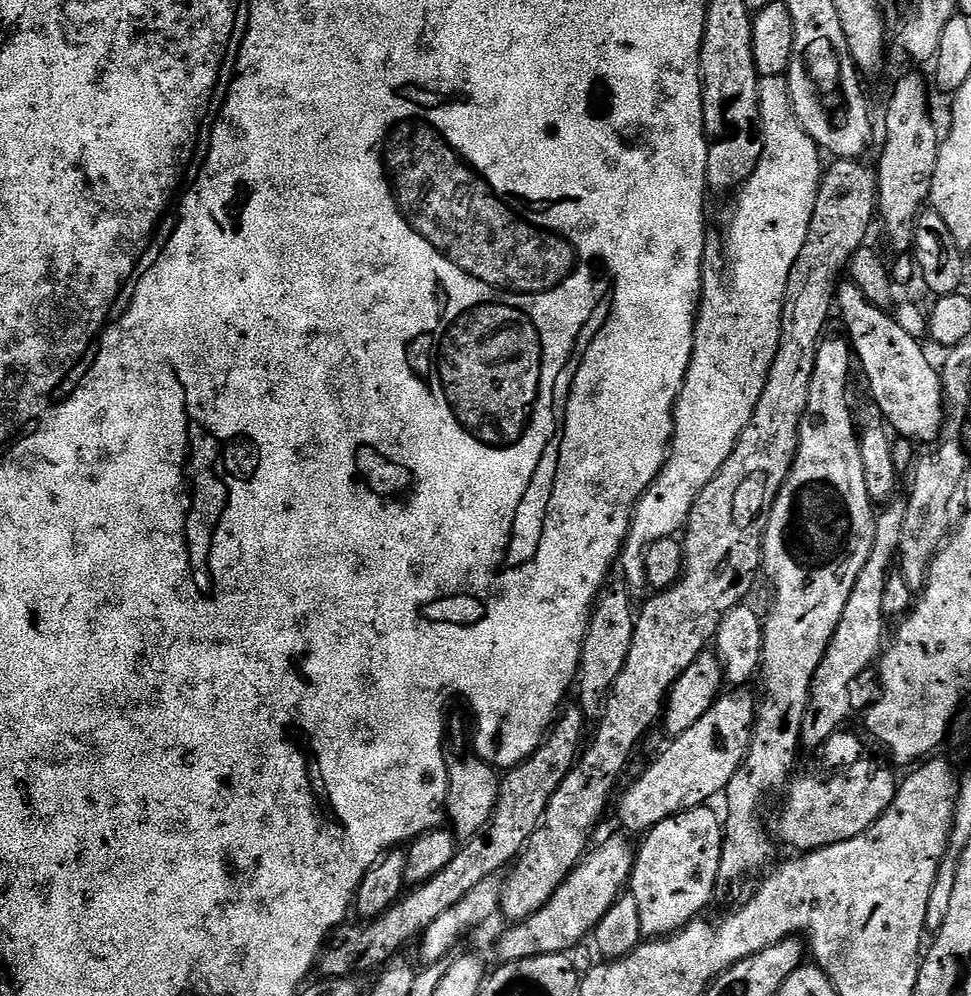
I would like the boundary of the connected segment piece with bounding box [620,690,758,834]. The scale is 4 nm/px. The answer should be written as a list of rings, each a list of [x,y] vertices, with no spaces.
[[[736,690],[733,696],[721,695],[713,707],[703,714],[702,718],[690,726],[681,736],[671,741],[672,745],[629,786],[624,797],[620,800],[620,824],[625,833],[647,833],[658,822],[662,822],[671,816],[677,816],[691,808],[705,807],[716,795],[727,789],[730,778],[742,766],[742,762],[748,753],[748,747],[752,744],[752,727],[756,725],[758,711],[757,701],[752,701],[748,690]]]

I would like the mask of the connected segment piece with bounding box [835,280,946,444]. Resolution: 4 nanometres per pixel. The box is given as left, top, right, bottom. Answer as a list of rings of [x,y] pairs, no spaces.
[[[851,280],[837,285],[835,303],[859,367],[861,364],[864,370],[871,401],[878,405],[885,423],[904,438],[935,443],[946,424],[946,409],[939,369],[930,362],[923,343],[909,336],[891,313],[865,299]]]

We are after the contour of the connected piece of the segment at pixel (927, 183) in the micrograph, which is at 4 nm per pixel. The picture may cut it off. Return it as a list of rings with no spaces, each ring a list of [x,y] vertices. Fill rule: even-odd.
[[[918,73],[902,77],[893,86],[884,128],[888,137],[884,140],[880,164],[876,168],[878,220],[884,223],[890,243],[911,245],[916,219],[925,211],[932,194],[932,179],[942,143],[941,133],[936,133],[936,124],[928,113],[928,88]]]

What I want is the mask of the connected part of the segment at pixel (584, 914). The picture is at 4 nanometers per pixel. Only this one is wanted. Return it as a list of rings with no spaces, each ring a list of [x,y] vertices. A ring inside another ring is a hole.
[[[619,835],[606,839],[586,852],[584,859],[577,864],[542,910],[536,911],[531,918],[508,927],[510,929],[499,938],[496,946],[499,963],[512,963],[552,953],[566,954],[595,931],[606,912],[625,891],[635,864],[636,852],[633,845],[631,848],[626,840],[628,838]]]

